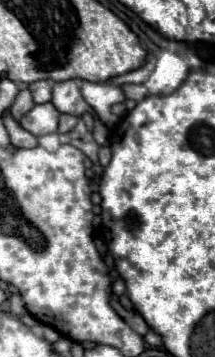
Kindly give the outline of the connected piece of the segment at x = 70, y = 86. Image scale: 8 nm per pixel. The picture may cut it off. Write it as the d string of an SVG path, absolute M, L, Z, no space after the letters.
M64 80L54 84L54 94L52 94L52 104L66 114L86 114L92 112L92 108L86 104L86 100L80 94L80 88L76 80Z

